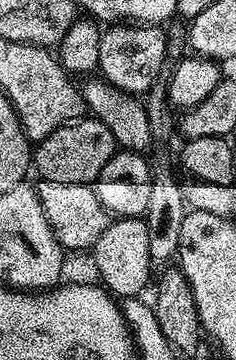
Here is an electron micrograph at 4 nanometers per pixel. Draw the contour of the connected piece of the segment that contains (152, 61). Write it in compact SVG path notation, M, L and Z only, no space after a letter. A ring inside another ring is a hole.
M116 23L105 28L100 35L101 46L98 47L99 76L122 94L147 94L157 84L156 79L168 51L168 37L164 31L159 25L135 23Z

